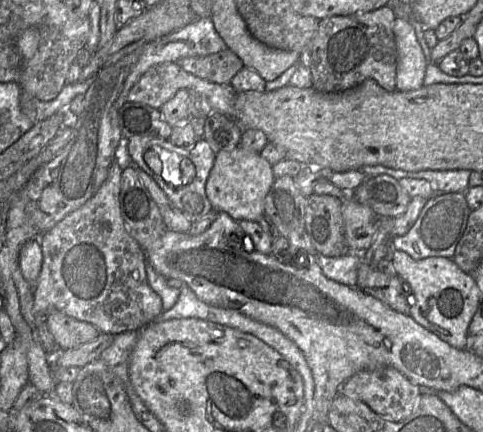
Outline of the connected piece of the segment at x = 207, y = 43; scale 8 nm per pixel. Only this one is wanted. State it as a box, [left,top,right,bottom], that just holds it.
[116,17,228,110]

